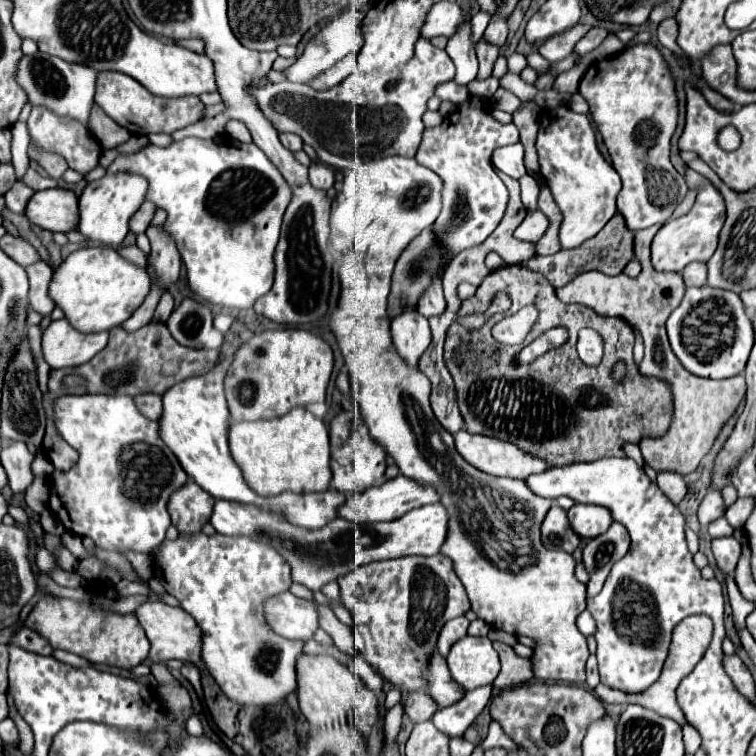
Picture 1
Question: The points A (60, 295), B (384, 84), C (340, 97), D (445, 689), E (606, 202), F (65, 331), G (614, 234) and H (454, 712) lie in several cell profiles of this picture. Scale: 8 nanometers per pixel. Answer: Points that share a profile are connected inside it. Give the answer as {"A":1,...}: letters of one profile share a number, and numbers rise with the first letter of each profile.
{"A":1,"B":2,"C":2,"D":3,"E":4,"F":5,"G":6,"H":7}

